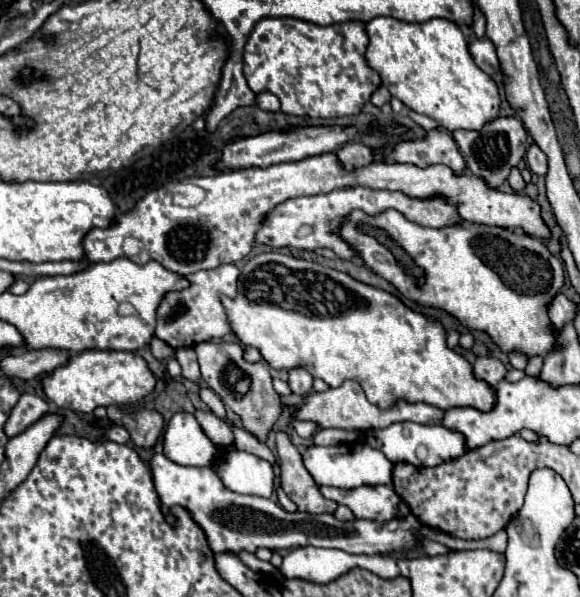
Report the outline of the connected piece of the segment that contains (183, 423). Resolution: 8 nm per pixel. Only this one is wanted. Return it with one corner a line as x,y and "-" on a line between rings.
175,414
163,436
163,454
181,466
213,466
219,448
209,442
193,414

